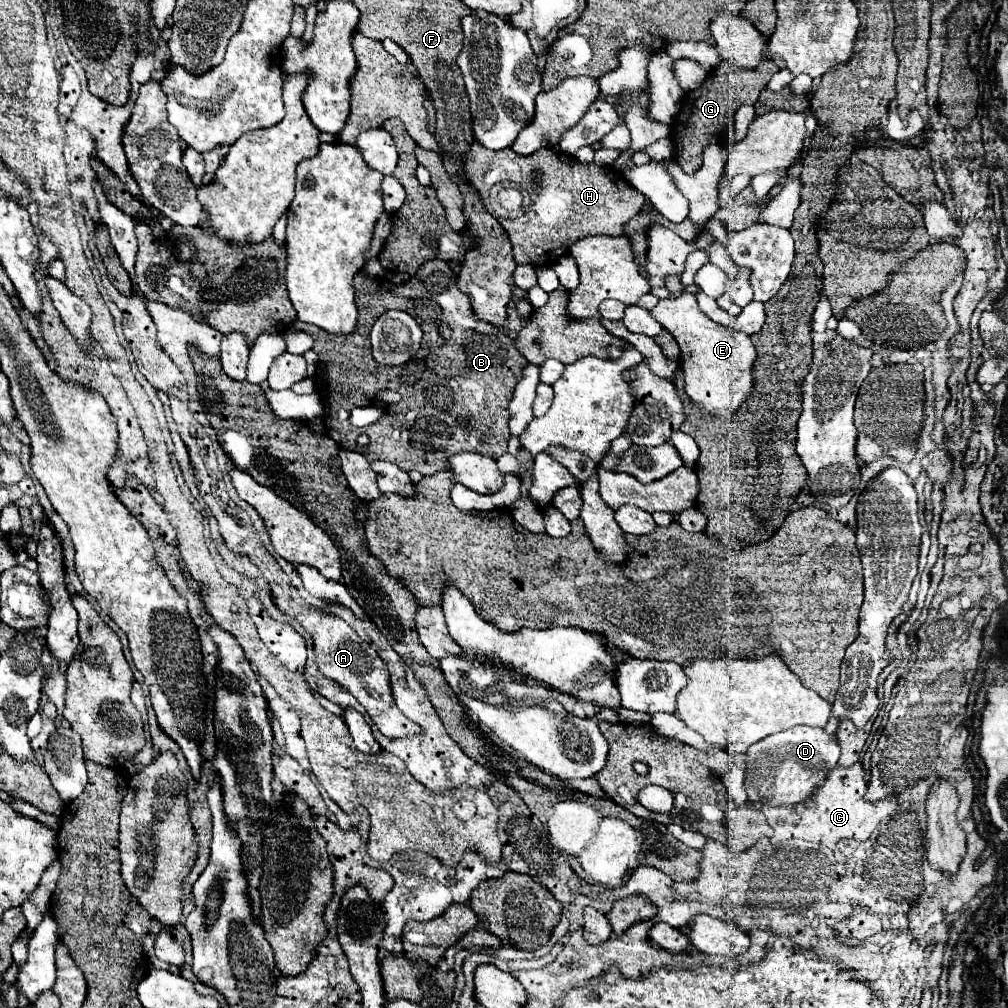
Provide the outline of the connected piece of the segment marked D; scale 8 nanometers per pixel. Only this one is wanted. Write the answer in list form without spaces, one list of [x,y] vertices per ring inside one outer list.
[[[796,725],[754,743],[746,753],[746,791],[750,803],[768,805],[806,805],[814,807],[814,791],[838,765],[840,747],[832,735],[820,727]]]

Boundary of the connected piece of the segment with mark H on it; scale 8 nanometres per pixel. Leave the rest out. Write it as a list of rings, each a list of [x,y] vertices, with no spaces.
[[[472,141],[468,155],[464,155],[462,163],[464,163],[464,169],[460,171],[460,177],[470,187],[474,187],[474,191],[486,205],[486,211],[494,213],[498,223],[508,233],[510,243],[512,243],[514,261],[518,265],[534,265],[534,267],[552,265],[570,251],[574,241],[586,235],[622,235],[628,221],[634,215],[638,215],[642,205],[646,203],[644,195],[638,193],[624,179],[624,175],[614,171],[612,167],[598,167],[596,163],[584,165],[576,157],[564,155],[560,151],[556,153],[552,149],[540,149],[528,157],[522,157],[522,155],[516,155],[512,149],[488,151],[478,141]]]

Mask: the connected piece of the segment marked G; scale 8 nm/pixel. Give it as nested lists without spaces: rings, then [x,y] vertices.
[[[768,59],[754,69],[720,63],[708,75],[700,89],[684,95],[682,109],[670,127],[670,139],[674,143],[674,161],[682,167],[684,173],[696,173],[702,167],[704,147],[708,147],[710,143],[722,143],[724,139],[730,139],[736,111],[742,105],[754,105],[758,101],[760,91],[768,85],[774,73],[778,73],[778,67],[774,65],[774,61]]]

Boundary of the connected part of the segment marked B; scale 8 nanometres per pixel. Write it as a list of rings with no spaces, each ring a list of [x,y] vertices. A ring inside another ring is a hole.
[[[438,259],[428,261],[404,285],[392,285],[388,277],[366,277],[358,273],[354,289],[358,323],[352,333],[329,334],[316,325],[300,323],[300,319],[294,319],[290,327],[314,339],[312,349],[320,357],[314,383],[324,403],[328,437],[344,449],[362,453],[370,461],[390,461],[406,473],[418,471],[422,475],[444,471],[444,459],[458,451],[476,451],[492,459],[502,457],[508,451],[510,439],[508,403],[512,401],[516,383],[522,379],[522,369],[528,361],[516,351],[514,339],[504,335],[498,327],[492,327],[492,323],[480,323],[480,319],[472,315],[472,305],[456,287],[456,275],[450,265]],[[388,309],[402,309],[410,315],[418,315],[420,329],[424,331],[420,353],[404,367],[380,367],[372,359],[368,347],[372,323]],[[444,319],[448,319],[454,331],[448,341],[438,335],[438,327]],[[382,389],[398,391],[402,401],[384,407],[384,415],[376,423],[354,427],[350,423],[350,411],[354,407],[376,405],[376,393]],[[362,433],[370,437],[366,449],[356,445]]]

